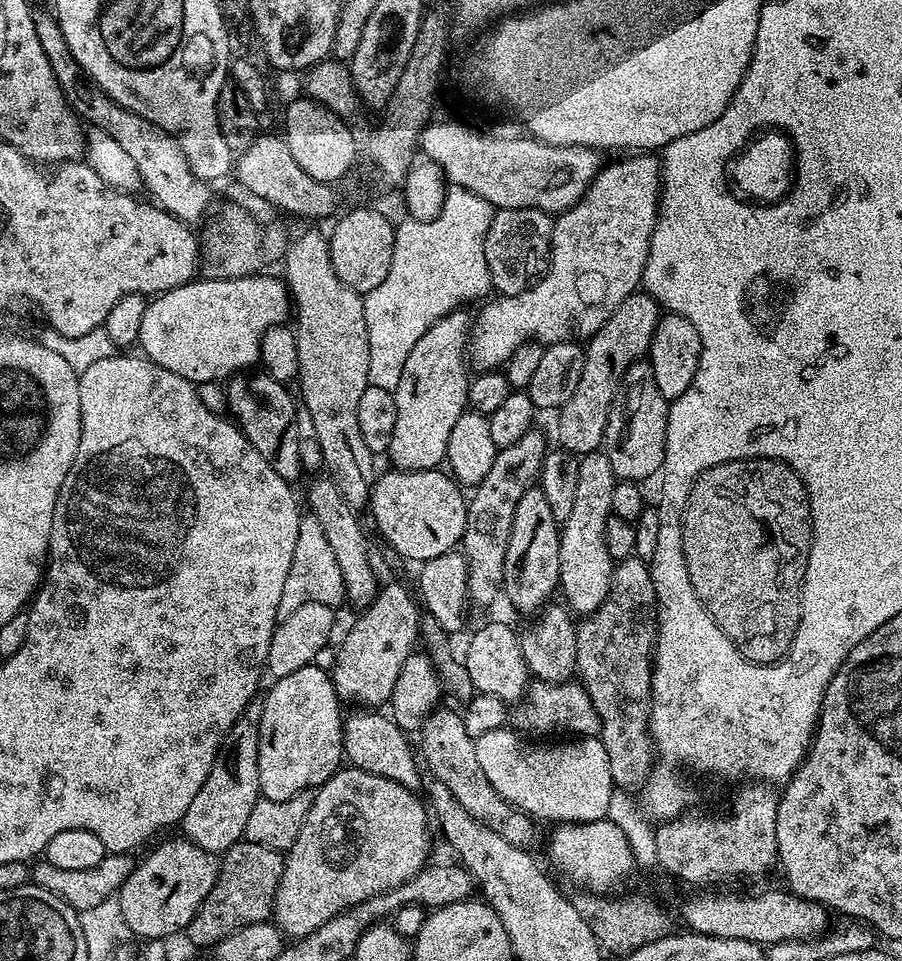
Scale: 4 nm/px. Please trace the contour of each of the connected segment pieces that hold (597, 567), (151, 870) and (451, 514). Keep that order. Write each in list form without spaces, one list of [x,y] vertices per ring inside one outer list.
[[[603,450],[587,452],[580,457],[578,466],[578,491],[574,498],[574,510],[560,529],[560,587],[567,607],[576,614],[597,612],[610,590],[614,561],[606,550],[606,522],[612,515],[610,497],[614,494],[616,475],[610,466],[610,458]]]
[[[177,838],[160,844],[144,861],[132,869],[130,878],[120,887],[118,901],[122,918],[133,937],[145,936],[145,941],[167,941],[175,932],[183,933],[198,914],[206,894],[220,873],[220,861],[189,840]]]
[[[423,468],[417,472],[381,471],[372,485],[370,513],[384,540],[400,556],[423,562],[453,551],[463,541],[468,500],[447,471]]]

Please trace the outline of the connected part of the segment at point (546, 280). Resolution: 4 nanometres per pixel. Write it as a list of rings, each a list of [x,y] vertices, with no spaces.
[[[628,154],[625,160],[616,160],[613,164],[605,163],[601,167],[600,172],[594,178],[592,185],[588,187],[588,192],[578,201],[572,208],[568,208],[565,212],[559,213],[555,217],[552,226],[552,259],[548,262],[548,273],[533,286],[530,290],[526,290],[517,296],[500,296],[496,300],[489,299],[484,309],[480,312],[480,320],[475,321],[474,335],[470,340],[470,364],[476,370],[500,370],[507,365],[508,360],[516,350],[523,344],[529,342],[539,342],[545,346],[557,344],[563,340],[575,340],[577,342],[587,341],[592,335],[600,329],[610,318],[610,314],[614,314],[614,310],[625,300],[627,296],[632,295],[641,287],[644,279],[644,267],[646,266],[646,258],[650,250],[650,238],[654,234],[654,226],[656,225],[656,217],[660,214],[660,190],[662,187],[662,164],[659,159],[656,160],[652,154]]]

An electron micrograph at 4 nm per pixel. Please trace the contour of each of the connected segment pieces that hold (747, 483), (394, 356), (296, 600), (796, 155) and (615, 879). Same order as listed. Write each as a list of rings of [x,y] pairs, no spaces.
[[[731,460],[725,464],[714,466],[710,470],[706,470],[694,482],[694,486],[690,490],[690,494],[686,498],[686,510],[682,518],[682,554],[686,554],[686,570],[690,574],[690,582],[694,586],[694,590],[698,594],[698,598],[702,602],[702,606],[714,618],[714,622],[724,631],[724,633],[732,639],[733,644],[740,649],[740,652],[747,660],[756,662],[761,659],[760,656],[764,652],[764,648],[781,648],[787,649],[792,643],[792,639],[796,636],[796,631],[800,623],[800,592],[804,589],[804,575],[806,574],[806,566],[810,558],[810,550],[812,549],[812,511],[810,510],[810,502],[808,501],[808,491],[802,482],[802,478],[790,465],[782,463],[780,460]]]
[[[451,185],[445,191],[442,210],[432,220],[409,217],[395,227],[390,271],[381,285],[363,295],[370,341],[367,378],[371,387],[395,391],[406,358],[434,322],[457,311],[462,303],[491,293],[485,242],[495,211],[492,204],[472,191]]]
[[[311,514],[301,515],[294,562],[290,562],[290,574],[286,574],[286,587],[282,589],[280,616],[294,614],[294,610],[306,602],[322,602],[322,606],[335,609],[345,600],[342,570],[338,570],[338,558],[334,558],[334,550],[330,550],[330,542],[326,542],[326,534],[322,526],[318,526],[318,518]]]
[[[760,124],[760,128],[752,128],[752,132],[744,136],[744,144],[736,144],[736,148],[728,152],[720,176],[724,176],[724,192],[728,192],[740,208],[752,208],[752,212],[756,212],[756,208],[760,208],[760,212],[780,208],[780,204],[788,204],[788,200],[796,196],[796,188],[800,188],[800,144],[796,144],[796,136],[792,136],[784,124]]]
[[[602,819],[585,824],[561,823],[553,827],[548,840],[548,860],[556,867],[557,877],[565,876],[574,887],[588,894],[612,894],[628,880],[632,868],[637,867],[626,834],[614,821]]]

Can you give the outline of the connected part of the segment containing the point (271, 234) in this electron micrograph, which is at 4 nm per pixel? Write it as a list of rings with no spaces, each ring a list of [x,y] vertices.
[[[236,204],[226,205],[210,223],[201,241],[201,269],[209,279],[232,279],[234,277],[244,277],[255,275],[265,271],[270,264],[279,263],[284,256],[288,246],[290,231],[280,222],[270,222],[262,224],[258,222],[248,211]]]

